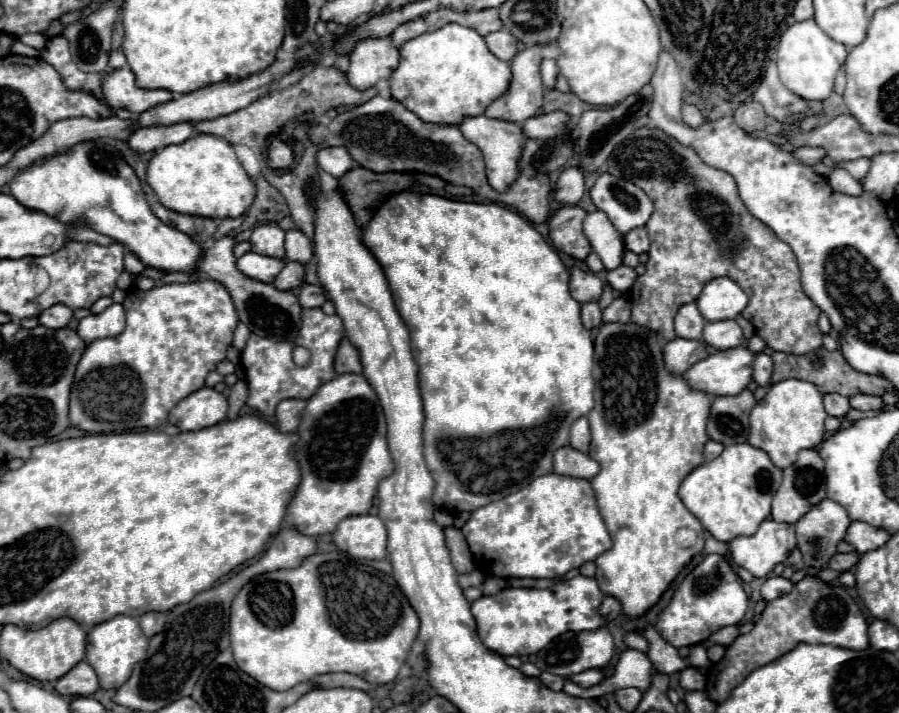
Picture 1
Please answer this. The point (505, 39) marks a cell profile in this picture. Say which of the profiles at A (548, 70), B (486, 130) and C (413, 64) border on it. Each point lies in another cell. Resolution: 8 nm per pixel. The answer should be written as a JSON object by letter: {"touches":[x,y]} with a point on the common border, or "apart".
{"A":"apart","B":"apart","C":{"touches":[493,53]}}

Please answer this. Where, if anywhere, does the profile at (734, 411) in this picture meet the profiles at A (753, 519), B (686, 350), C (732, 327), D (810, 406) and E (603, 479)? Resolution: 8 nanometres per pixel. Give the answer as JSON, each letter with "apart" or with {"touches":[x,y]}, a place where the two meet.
{"A":{"touches":[735,443]},"B":"apart","C":"apart","D":{"touches":[748,421]},"E":{"touches":[707,420]}}

